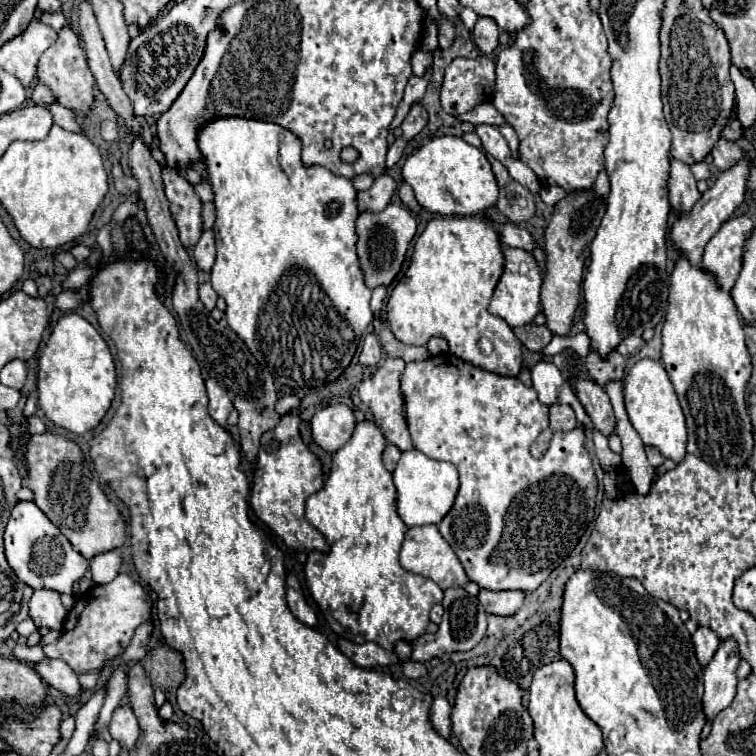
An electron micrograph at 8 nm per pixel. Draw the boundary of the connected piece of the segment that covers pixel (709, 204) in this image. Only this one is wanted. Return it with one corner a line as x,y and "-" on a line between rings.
744,155
740,161
734,163
734,167
722,171
716,181
714,187
710,187
706,193
702,193
700,201
694,205
690,215
678,217
678,221
672,227
672,241
674,247
678,247
682,251
684,257
690,259
692,265
700,265
702,263
702,253
706,243
712,239
712,235
720,229
720,225
742,205
744,195
746,195
746,181
750,175
750,163
754,163
752,155

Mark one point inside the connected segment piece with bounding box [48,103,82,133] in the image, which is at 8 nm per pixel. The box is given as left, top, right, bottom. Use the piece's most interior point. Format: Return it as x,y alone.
65,118

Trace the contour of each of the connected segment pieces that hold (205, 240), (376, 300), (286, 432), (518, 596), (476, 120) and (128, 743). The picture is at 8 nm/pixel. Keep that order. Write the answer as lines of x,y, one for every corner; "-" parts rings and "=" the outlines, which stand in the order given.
204,231
200,241
194,247
194,259
196,259
196,267
200,271
210,271
216,259
216,249
214,249
214,237
212,231
=
376,287
372,291
372,313
380,319
382,317
382,308
384,297
386,297
386,287
=
284,415
274,429
270,429
262,435
262,443
260,443
260,451
258,451
258,463
256,463
256,471
254,471
250,507
256,513
256,517
260,521
264,521
290,549
304,551
304,553
328,551
328,543
324,541
324,535
318,529
314,529
304,517
304,503
306,503
308,495
316,493
324,485
324,477
322,477
322,465
320,465
318,457
314,453
310,453
308,447
304,445
300,431
298,431
298,425
300,425
298,415
=
480,589
480,605
492,615
512,615
524,603
524,591
488,591
=
482,101
478,103
474,109
462,113
462,115
456,115
458,121
468,121
472,125
480,125
480,123
488,123
488,125
502,125
504,123
504,117
496,111
496,107
490,103
490,101
=
126,705
126,707
118,707
112,715
112,721
110,721
110,727
108,727
112,739
116,739
120,743
122,749
126,751
132,751
134,745
136,745
136,739
140,735
140,727
138,727
138,721
132,713
132,709

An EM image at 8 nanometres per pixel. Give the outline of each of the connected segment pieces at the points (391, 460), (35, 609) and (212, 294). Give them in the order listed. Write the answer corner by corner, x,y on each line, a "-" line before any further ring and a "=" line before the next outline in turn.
388,445
388,447
386,447
386,451
384,451
384,465
386,465
388,471
394,471
400,455
402,455
402,451
396,449
396,445
=
38,589
34,591
30,599
30,619
36,623
38,629
50,629
60,631
64,625
66,609
60,603
60,595
50,589
=
210,283
200,285
200,301
202,301
210,311
216,307
216,299
218,299
218,295
216,295
216,291
212,289

